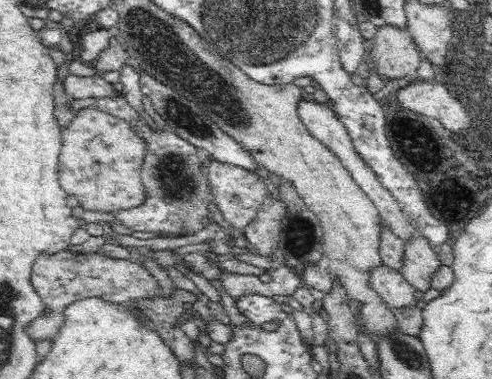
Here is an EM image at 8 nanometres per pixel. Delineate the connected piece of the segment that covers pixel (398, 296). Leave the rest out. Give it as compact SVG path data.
M382 264L373 270L370 281L373 289L391 310L415 304L415 289L402 277L400 272L391 270Z

